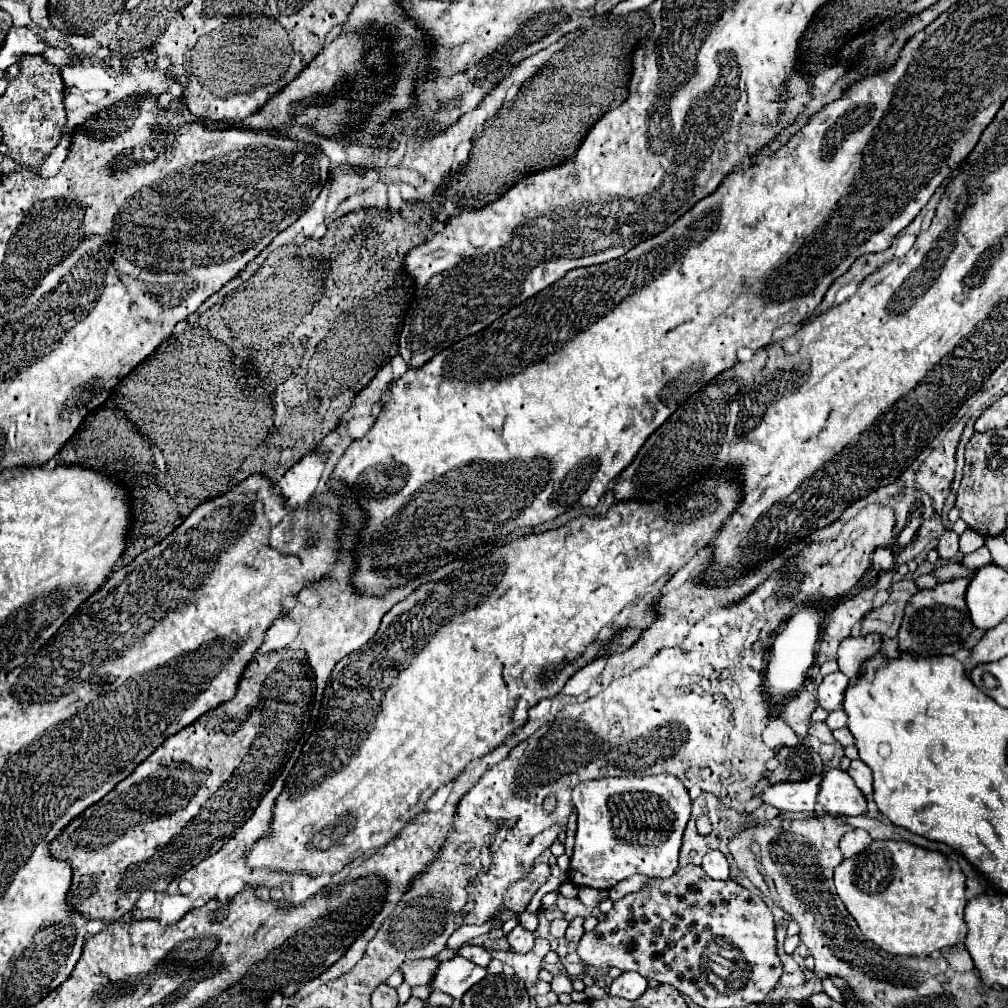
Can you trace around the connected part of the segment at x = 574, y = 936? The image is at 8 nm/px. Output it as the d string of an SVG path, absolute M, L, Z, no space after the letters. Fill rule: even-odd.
M575 917L575 919L569 923L569 929L567 929L567 933L565 933L565 939L577 943L577 941L583 937L583 933L585 933L583 923L585 923L583 917Z

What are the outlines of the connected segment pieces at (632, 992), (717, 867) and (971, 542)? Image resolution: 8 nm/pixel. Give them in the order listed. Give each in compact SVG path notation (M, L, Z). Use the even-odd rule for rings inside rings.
M625 971L617 979L613 979L613 983L609 987L609 995L617 995L617 997L623 997L623 999L633 1001L645 989L647 989L647 979L643 975L633 973L633 971Z
M709 851L705 857L703 857L703 863L701 863L703 871L707 875L711 875L713 879L729 879L731 871L729 871L729 863L727 863L727 857L721 853L721 851Z
M965 529L965 533L961 535L961 553L971 553L981 545L985 545L985 537L973 529Z

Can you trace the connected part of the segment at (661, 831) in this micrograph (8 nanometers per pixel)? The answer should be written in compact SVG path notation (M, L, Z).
M675 775L583 781L573 789L573 805L579 821L569 867L571 883L611 889L635 873L663 879L675 873L681 837L691 817L689 791Z

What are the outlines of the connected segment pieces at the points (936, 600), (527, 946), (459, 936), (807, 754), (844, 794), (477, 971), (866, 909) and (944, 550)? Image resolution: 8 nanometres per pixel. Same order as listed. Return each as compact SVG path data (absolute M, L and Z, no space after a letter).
M961 577L947 583L939 583L935 589L917 591L905 607L903 625L899 629L899 649L923 657L953 655L955 651L959 651L967 641L969 633L973 631L973 621L969 617L969 609L965 603L967 585L969 579Z
M517 925L517 927L507 935L507 939L509 939L511 949L517 951L517 953L527 953L527 951L531 951L531 947L533 947L533 943L535 943L535 935L533 935L531 931L527 931L523 925Z
M487 921L481 926L476 925L462 925L459 927L447 941L447 951L458 951L461 945L468 942L470 939L487 934L491 930L491 921Z
M805 745L797 747L783 747L779 751L779 767L767 771L765 781L769 785L783 783L783 781L807 781L815 775L823 775L821 757L817 751Z
M829 769L819 785L817 803L831 815L863 815L867 803L853 779L843 769Z
M455 955L449 961L441 961L433 981L429 983L431 991L441 991L455 1001L461 1001L463 995L487 975L485 967L469 963L469 959Z
M873 841L861 853L843 859L833 873L837 895L845 903L847 911L857 921L861 933L893 955L911 955L911 957L929 957L937 949L955 947L965 941L967 925L963 911L967 905L965 899L965 875L957 861L947 859L939 851L927 851L919 845L907 841Z
M947 529L947 531L939 537L937 551L939 551L941 559L957 557L957 553L959 553L959 535L957 535L953 529Z

